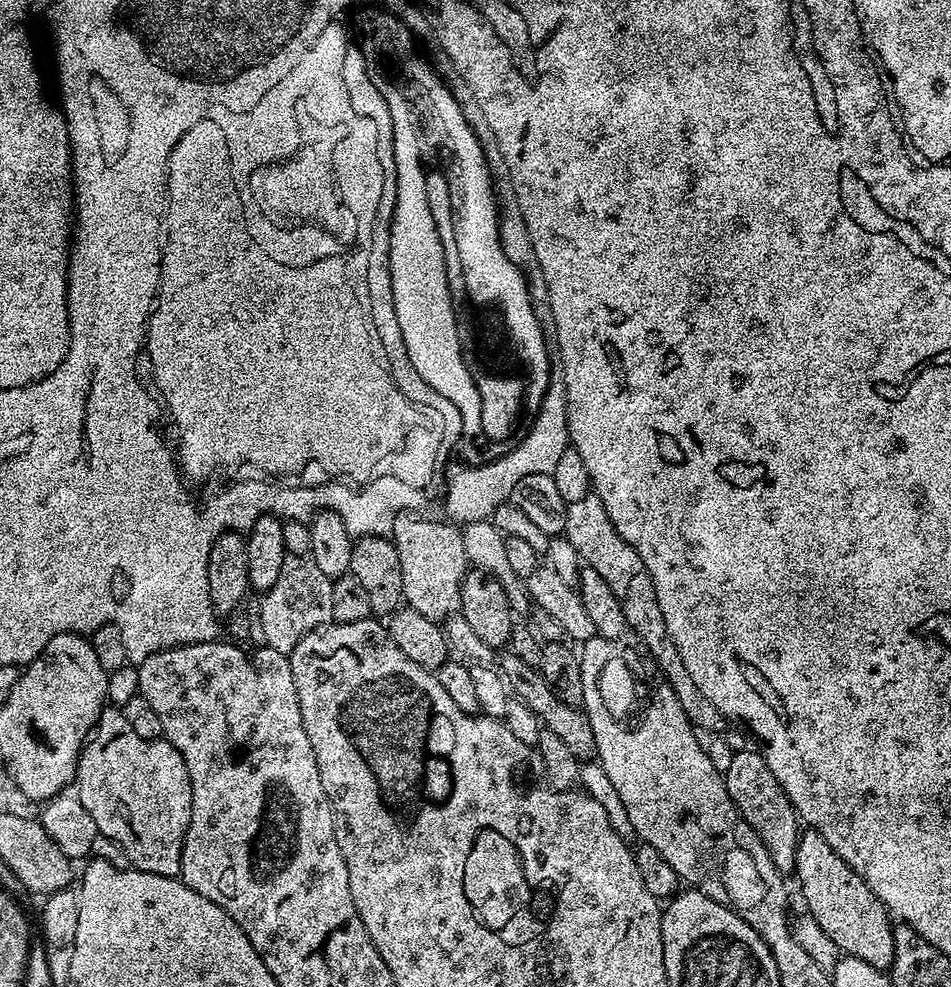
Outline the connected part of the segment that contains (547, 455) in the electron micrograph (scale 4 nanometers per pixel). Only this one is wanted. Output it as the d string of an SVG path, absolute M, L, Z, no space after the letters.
M563 368L551 369L548 389L540 403L538 414L532 427L520 440L511 445L512 448L496 464L496 500L507 501L513 495L514 485L526 474L551 474L554 466L558 466L558 458L570 446L568 438L568 415L566 414L566 382Z

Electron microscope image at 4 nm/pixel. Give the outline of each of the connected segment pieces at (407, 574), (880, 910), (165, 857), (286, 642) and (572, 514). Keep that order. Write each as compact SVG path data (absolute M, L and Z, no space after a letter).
M401 514L397 516L394 526L392 527L390 536L398 550L398 558L402 558L402 590L404 591L404 604L418 614L425 615L426 618L435 620L437 622L444 622L448 620L453 614L459 613L460 610L460 584L464 580L464 573L469 571L470 565L468 562L468 555L466 554L466 546L464 545L463 531L455 523L449 522L447 519L441 520L423 520L420 516L408 516L412 514Z
M804 830L800 833L800 841L796 843L796 863L794 873L800 879L800 892L804 895L804 904L812 915L814 923L820 927L820 932L845 956L853 956L870 966L881 970L891 969L894 962L894 924L890 919L890 913L884 903L862 882L862 878L834 850L830 850L830 842L822 838L822 834L811 830Z
M105 707L100 714L100 721L81 750L80 759L76 762L74 781L75 787L80 787L78 799L82 806L86 806L86 814L94 818L97 833L114 840L131 867L139 872L179 877L182 846L186 830L190 826L192 809L192 787L186 762L182 762L182 754L178 754L178 750L169 740L147 740L146 737L139 736L122 713L124 712L119 707Z
M285 555L277 582L263 595L260 622L267 647L291 655L294 646L305 634L333 621L332 580L319 569L310 556Z
M589 494L586 498L578 498L578 502L566 507L566 526L563 535L568 536L568 544L584 559L583 563L589 568L598 570L603 580L614 590L614 594L623 597L634 574L642 570L642 565L634 546L614 530L614 522L610 522L610 514L606 514L606 506L602 506L602 498Z

